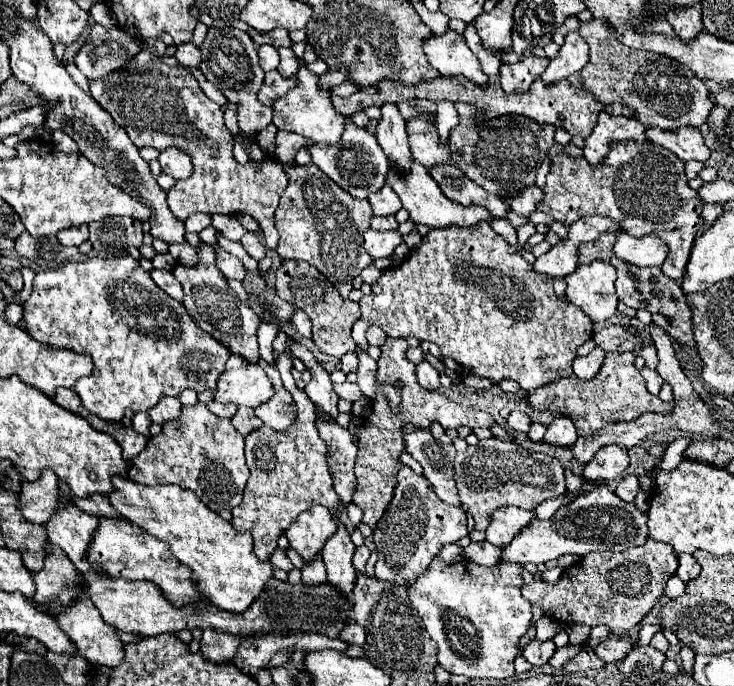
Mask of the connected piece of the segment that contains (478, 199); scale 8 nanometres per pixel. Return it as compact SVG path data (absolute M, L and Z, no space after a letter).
M435 166L429 170L429 174L433 176L433 180L439 184L439 188L449 200L455 200L463 206L479 204L487 208L493 216L505 218L509 210L507 204L503 204L499 196L485 192L479 184L469 180L457 166Z

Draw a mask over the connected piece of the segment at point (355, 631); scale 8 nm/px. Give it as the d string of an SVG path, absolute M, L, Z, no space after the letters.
M355 622L347 624L347 628L343 630L343 638L345 638L347 642L351 642L351 644L365 646L365 630L363 630L359 624L355 624Z

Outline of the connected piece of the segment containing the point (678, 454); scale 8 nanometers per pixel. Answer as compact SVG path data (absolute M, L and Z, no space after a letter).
M679 436L677 440L673 440L667 446L667 452L665 452L661 468L669 468L669 470L675 468L683 460L683 452L689 448L689 444L691 444L691 438L687 438L687 436Z

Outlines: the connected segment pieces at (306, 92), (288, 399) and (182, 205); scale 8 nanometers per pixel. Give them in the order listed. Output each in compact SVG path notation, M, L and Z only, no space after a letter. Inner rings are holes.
M295 44L293 52L297 54L301 66L297 72L297 88L289 90L283 98L279 98L273 104L273 124L277 126L277 130L289 130L295 134L301 134L305 138L309 138L315 144L339 144L341 142L341 134L345 130L345 118L339 116L331 104L331 100L327 96L323 96L323 92L319 92L319 78L315 74L311 74L305 68L305 62L301 58L301 54L305 52L305 44Z
M260 359L258 363L267 376L271 376L273 388L275 388L275 396L271 396L271 400L267 400L267 404L261 404L255 408L255 414L263 420L265 426L277 430L277 432L285 432L289 428L289 424L295 420L297 416L297 406L293 396L283 388L279 372L271 366L267 366L267 362Z
M141 50L139 56L127 64L127 68L121 68L115 76L109 76L109 80L93 80L91 96L113 116L119 126L127 128L127 134L137 148L151 146L161 150L175 146L191 158L193 174L167 190L167 202L173 216L187 220L187 216L193 212L247 212L261 224L265 246L275 250L279 234L275 230L273 212L289 182L283 164L269 156L261 162L239 164L233 156L233 136L223 122L221 106L205 96L199 82L187 68L165 64L149 50Z

